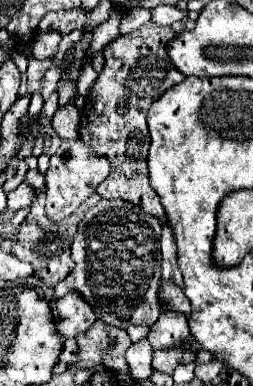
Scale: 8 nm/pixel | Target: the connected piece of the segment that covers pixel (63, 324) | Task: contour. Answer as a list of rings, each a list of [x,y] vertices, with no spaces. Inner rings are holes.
[[[69,292],[63,298],[55,300],[53,310],[55,310],[53,314],[57,316],[55,326],[59,328],[63,338],[75,338],[77,334],[89,330],[91,324],[95,322],[95,314],[91,306],[75,292]]]

